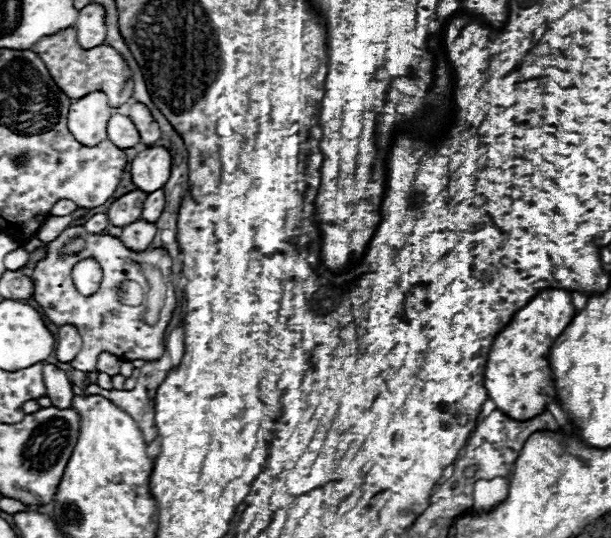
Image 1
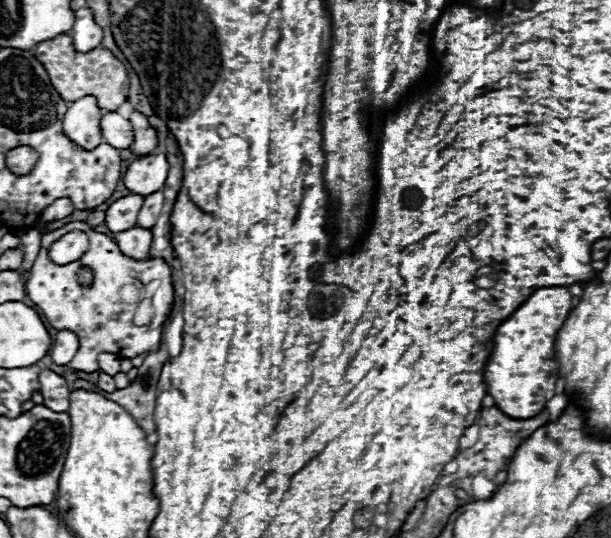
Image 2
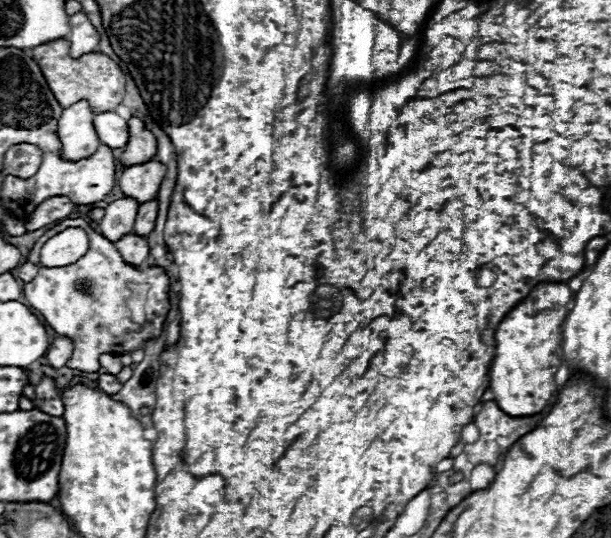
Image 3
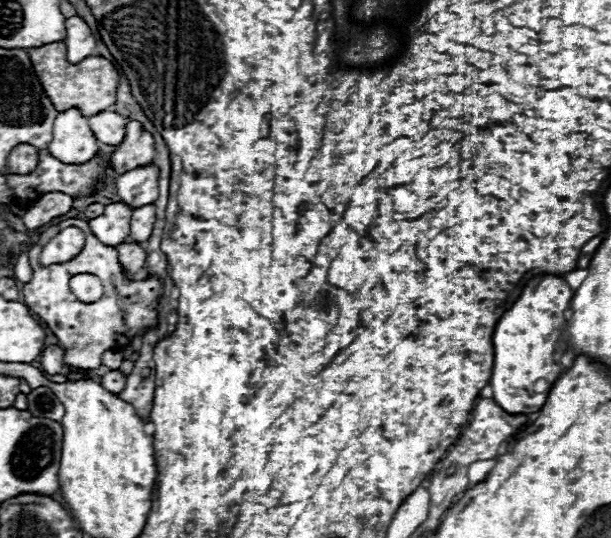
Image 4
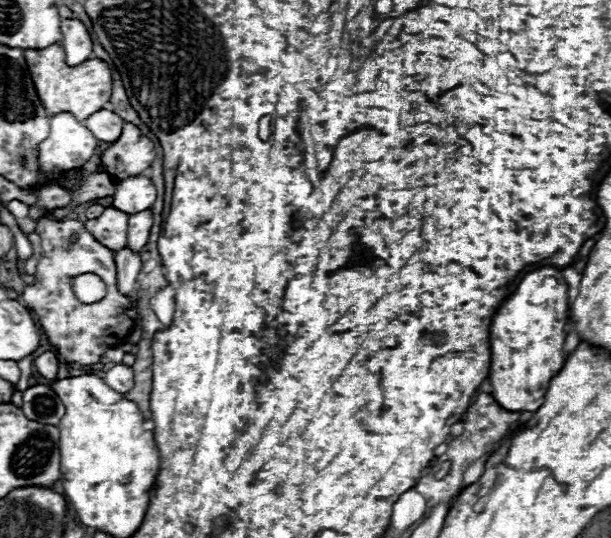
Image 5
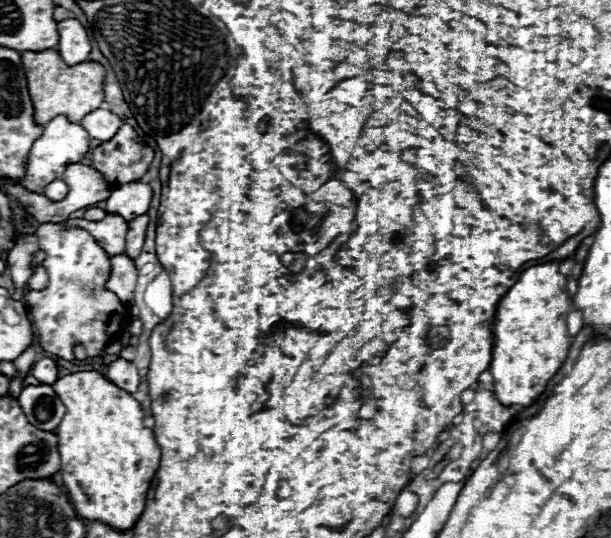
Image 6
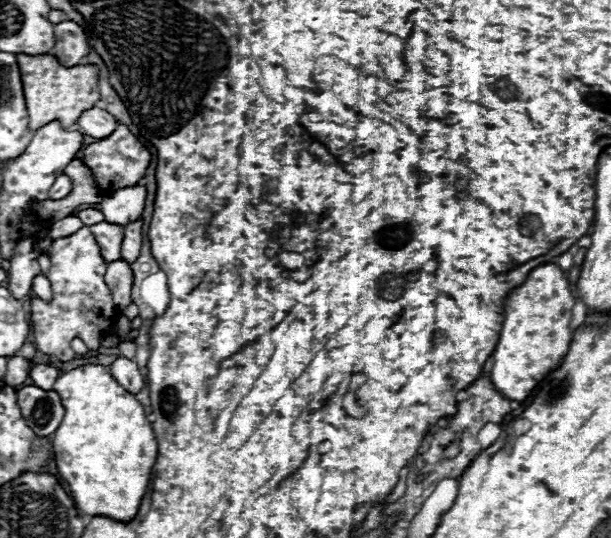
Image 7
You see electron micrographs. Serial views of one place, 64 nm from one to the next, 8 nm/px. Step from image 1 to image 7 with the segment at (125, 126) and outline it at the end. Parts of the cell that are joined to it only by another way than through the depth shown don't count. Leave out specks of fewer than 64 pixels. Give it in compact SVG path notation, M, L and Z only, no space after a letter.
M102 108L86 110L86 112L82 112L82 116L78 120L78 128L82 130L82 134L98 138L98 140L108 138L116 130L116 126L118 126L118 120Z

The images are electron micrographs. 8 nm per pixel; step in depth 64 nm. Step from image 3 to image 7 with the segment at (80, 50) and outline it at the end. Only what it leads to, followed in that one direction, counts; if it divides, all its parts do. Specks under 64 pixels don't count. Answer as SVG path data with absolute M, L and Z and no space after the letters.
M66 20L54 26L54 36L56 36L56 44L52 54L58 58L58 62L66 68L72 68L76 64L80 64L80 60L84 56L88 56L90 46L86 40L86 34L82 30L80 24Z

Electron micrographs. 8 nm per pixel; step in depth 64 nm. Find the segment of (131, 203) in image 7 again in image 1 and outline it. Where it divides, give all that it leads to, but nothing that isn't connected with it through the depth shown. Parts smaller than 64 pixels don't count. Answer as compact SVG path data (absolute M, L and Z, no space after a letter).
M148 146L130 164L132 182L144 192L160 190L172 172L172 154L166 146Z

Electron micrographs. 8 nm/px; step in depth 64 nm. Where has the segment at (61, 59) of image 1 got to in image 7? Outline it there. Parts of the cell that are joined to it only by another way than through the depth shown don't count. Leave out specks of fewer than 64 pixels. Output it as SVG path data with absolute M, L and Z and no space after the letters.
M16 54L16 58L18 58L20 72L22 72L22 82L24 82L30 130L38 130L52 120L60 120L62 126L72 126L78 122L84 110L94 108L94 104L100 100L98 66L78 64L74 68L66 68L52 54L38 54L38 56Z

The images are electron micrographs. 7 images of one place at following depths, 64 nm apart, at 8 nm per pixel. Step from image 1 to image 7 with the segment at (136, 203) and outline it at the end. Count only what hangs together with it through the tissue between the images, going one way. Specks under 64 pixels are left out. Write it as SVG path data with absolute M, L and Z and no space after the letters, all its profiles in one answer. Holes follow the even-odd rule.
M68 216L68 218L58 220L58 222L52 224L52 228L50 228L50 236L54 236L54 238L62 238L62 236L68 236L68 234L72 234L74 230L82 228L82 226L84 226L84 224L82 224L82 220L80 220L78 216ZM100 222L100 224L92 224L90 226L100 250L102 250L102 258L106 258L106 262L114 262L114 258L120 258L120 250L122 250L122 240L124 240L124 228L120 224L110 224L110 222Z

